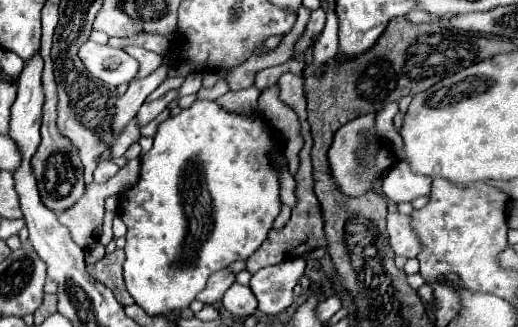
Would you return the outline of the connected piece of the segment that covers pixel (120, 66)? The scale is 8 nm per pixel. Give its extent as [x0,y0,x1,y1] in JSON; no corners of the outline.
[78,41,140,85]

